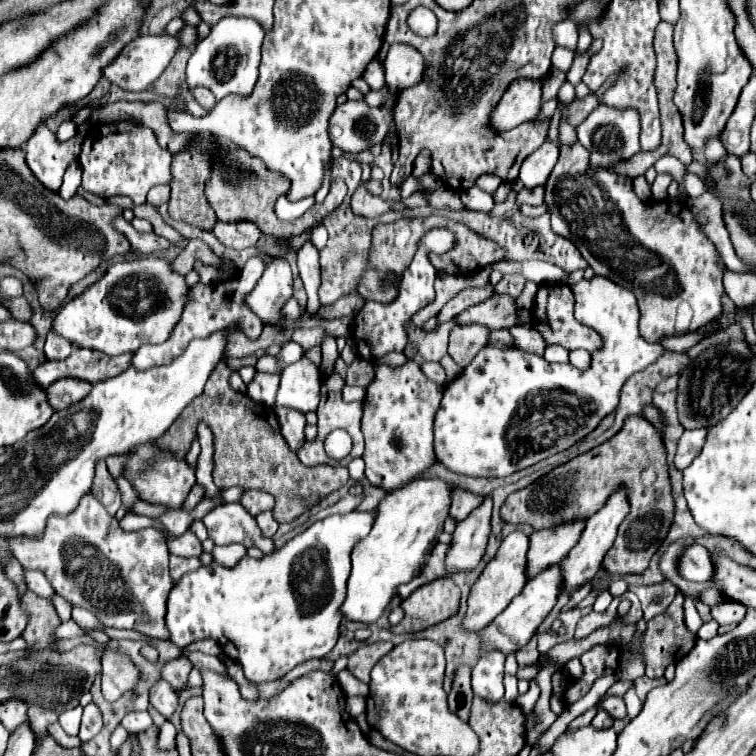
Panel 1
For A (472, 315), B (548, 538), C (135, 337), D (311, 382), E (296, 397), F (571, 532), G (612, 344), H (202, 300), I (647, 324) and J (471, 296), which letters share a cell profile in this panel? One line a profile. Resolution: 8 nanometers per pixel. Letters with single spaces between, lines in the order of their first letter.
A
B F
C
D E
G
H
I
J

